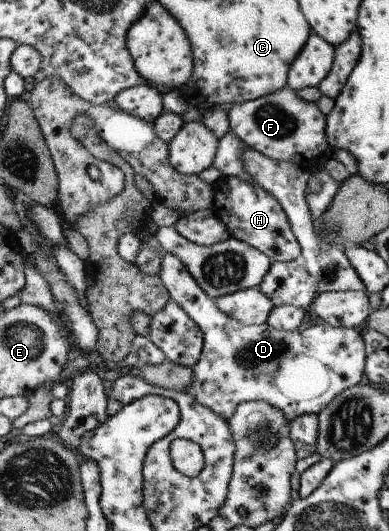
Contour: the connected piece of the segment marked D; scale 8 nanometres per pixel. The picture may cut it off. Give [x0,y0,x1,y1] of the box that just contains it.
[159,254,368,422]

